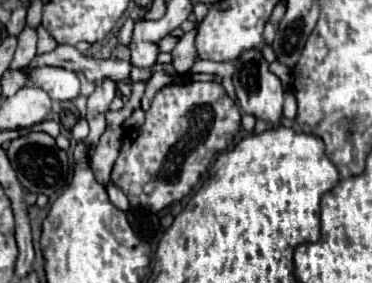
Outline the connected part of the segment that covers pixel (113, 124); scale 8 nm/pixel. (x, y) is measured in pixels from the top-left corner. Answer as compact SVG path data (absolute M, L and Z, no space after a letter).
M135 82L133 84L133 92L131 92L129 100L123 104L123 108L117 110L117 112L109 110L105 114L107 128L105 128L105 132L103 132L99 144L95 146L95 152L91 156L91 166L93 166L95 178L103 186L109 182L115 158L119 156L119 146L121 146L121 136L123 136L123 124L133 114L133 110L139 108L143 92L145 92L145 84L147 82Z

